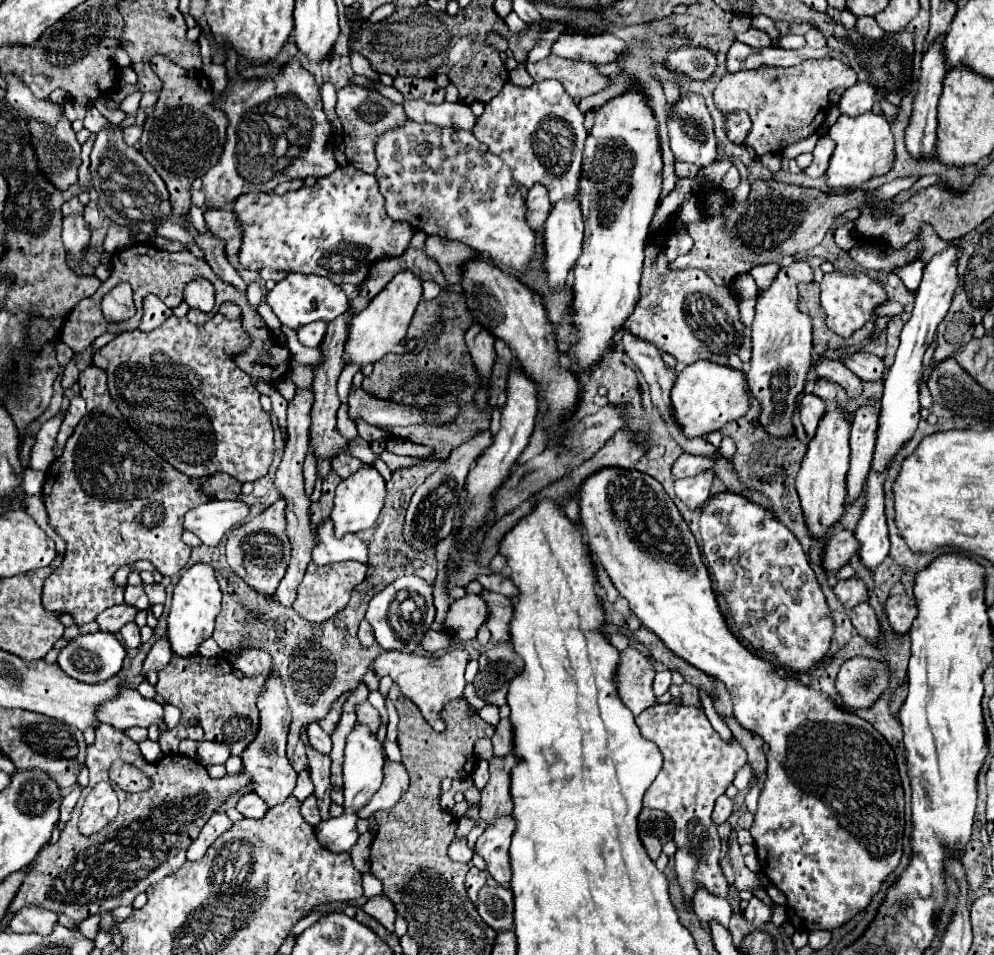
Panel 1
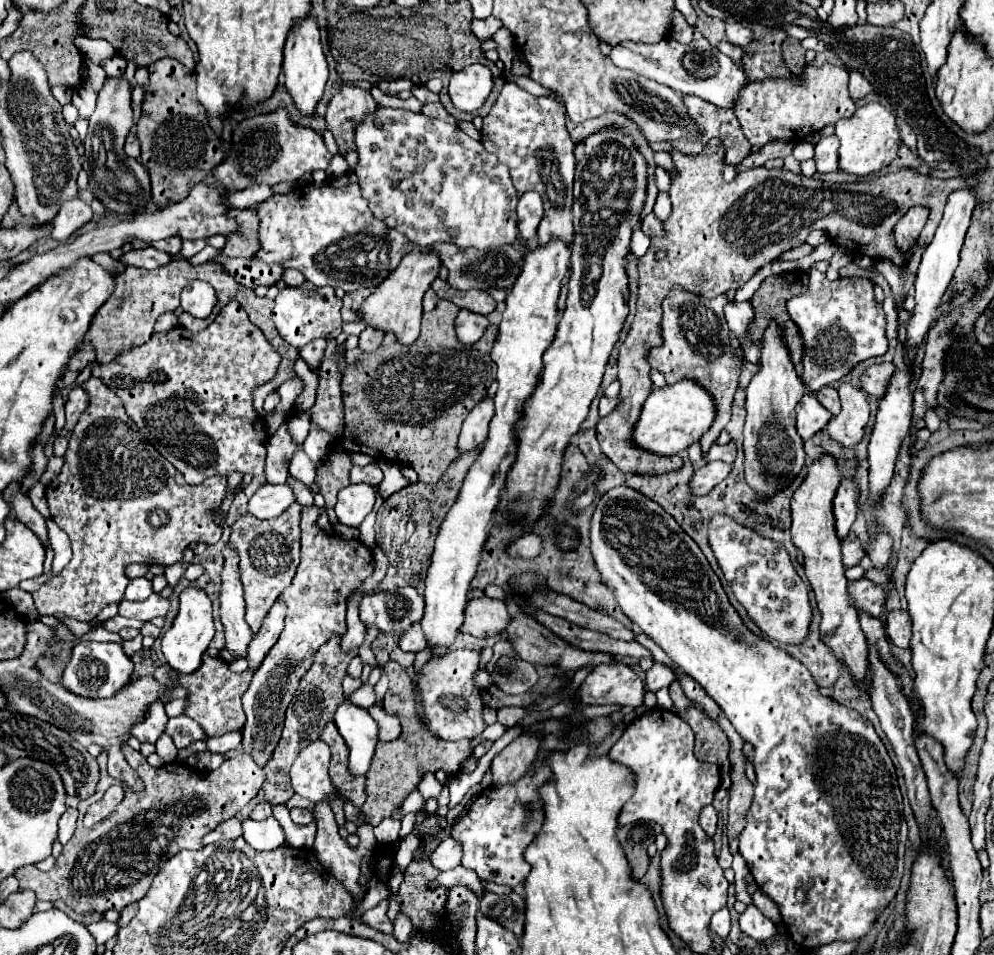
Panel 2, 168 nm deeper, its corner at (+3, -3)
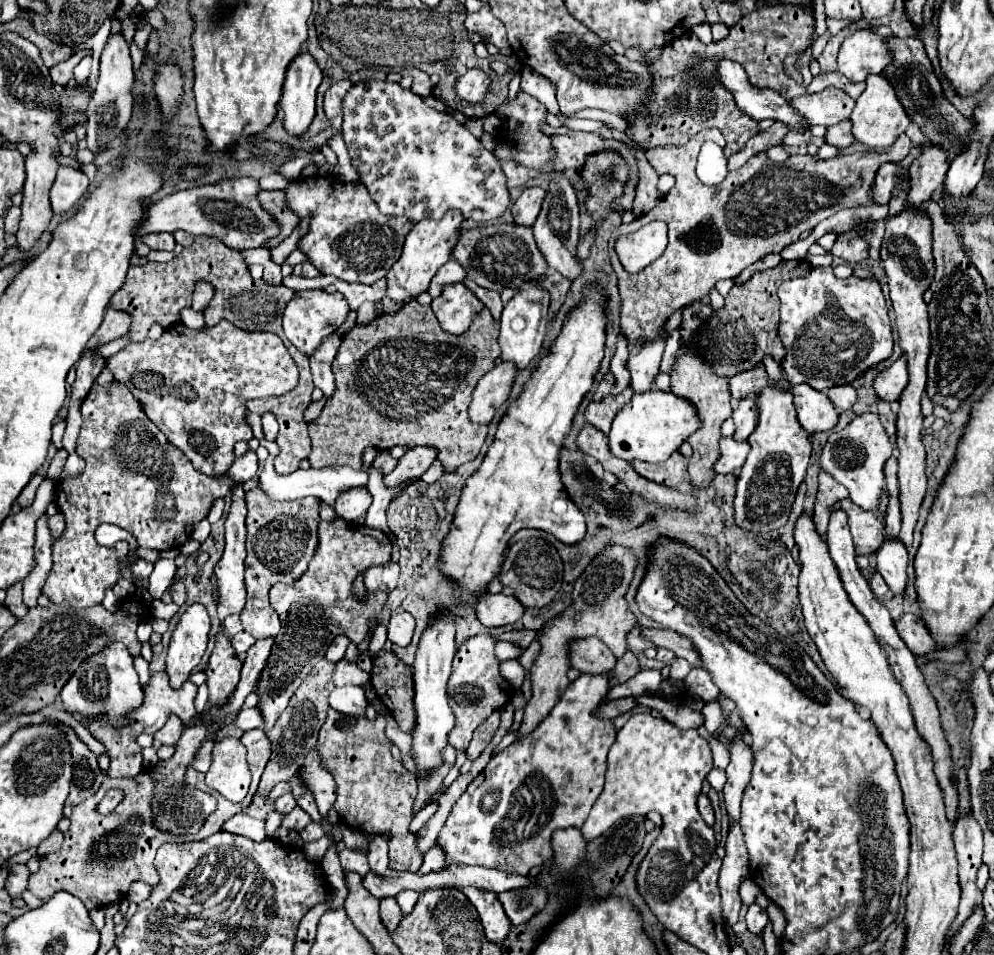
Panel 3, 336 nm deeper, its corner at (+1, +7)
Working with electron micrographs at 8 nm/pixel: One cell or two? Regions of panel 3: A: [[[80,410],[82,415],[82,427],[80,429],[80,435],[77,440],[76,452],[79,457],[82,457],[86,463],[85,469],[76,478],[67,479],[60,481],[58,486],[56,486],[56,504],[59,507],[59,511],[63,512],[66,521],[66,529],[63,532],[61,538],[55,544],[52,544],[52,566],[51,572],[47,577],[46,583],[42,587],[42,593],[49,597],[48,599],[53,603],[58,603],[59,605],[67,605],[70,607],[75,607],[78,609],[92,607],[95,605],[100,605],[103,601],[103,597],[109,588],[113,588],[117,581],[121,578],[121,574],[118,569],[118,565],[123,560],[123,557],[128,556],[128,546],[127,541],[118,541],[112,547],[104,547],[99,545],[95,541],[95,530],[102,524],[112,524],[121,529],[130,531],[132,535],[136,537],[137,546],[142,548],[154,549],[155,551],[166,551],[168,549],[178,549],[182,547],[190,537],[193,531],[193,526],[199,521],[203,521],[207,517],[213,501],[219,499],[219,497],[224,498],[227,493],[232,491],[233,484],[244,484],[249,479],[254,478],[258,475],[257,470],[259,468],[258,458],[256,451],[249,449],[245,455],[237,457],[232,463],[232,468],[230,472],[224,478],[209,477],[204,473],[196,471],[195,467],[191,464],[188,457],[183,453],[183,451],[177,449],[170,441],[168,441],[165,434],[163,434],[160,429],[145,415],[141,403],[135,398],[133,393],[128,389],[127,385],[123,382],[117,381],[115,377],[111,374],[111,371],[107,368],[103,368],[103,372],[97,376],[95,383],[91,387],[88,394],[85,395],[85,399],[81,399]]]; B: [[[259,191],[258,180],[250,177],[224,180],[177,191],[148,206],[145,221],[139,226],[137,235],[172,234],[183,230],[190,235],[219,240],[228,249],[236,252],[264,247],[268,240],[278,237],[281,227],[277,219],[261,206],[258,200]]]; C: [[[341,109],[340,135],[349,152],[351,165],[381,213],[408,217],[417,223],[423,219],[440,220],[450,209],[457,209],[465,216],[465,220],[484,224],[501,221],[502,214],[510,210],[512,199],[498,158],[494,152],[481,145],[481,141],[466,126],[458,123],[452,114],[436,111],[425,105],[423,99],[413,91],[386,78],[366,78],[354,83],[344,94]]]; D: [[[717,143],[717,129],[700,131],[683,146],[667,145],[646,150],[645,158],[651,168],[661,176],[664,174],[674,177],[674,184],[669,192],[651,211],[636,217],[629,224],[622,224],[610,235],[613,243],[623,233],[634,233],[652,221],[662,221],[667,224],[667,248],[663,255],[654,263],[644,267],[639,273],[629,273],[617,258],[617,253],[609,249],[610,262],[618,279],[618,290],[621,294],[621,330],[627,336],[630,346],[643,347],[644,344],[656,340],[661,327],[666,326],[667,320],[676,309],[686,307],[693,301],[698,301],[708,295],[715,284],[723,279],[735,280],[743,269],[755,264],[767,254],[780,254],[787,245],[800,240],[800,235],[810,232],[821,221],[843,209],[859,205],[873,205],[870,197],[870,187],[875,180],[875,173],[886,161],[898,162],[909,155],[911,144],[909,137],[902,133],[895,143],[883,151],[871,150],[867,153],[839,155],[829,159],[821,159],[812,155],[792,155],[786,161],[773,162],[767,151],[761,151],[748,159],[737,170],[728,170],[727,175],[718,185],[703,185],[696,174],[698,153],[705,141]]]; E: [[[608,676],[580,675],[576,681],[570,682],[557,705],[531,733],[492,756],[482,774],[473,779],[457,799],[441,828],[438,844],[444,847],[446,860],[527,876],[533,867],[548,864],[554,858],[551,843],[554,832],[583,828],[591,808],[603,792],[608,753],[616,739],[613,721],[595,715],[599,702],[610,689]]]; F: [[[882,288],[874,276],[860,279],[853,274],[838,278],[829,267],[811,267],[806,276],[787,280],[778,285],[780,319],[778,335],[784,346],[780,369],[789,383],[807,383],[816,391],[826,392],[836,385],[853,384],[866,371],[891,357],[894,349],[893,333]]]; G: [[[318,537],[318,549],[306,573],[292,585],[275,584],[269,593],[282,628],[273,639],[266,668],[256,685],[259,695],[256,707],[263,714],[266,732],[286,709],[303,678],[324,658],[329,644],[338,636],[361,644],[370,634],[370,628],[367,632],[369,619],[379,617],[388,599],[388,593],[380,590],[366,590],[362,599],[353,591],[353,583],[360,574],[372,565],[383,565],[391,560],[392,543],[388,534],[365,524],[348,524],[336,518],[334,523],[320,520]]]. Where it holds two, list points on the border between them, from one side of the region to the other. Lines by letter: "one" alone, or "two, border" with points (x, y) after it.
A: one
B: one
C: one
D: one
E: one
F: one
G: one

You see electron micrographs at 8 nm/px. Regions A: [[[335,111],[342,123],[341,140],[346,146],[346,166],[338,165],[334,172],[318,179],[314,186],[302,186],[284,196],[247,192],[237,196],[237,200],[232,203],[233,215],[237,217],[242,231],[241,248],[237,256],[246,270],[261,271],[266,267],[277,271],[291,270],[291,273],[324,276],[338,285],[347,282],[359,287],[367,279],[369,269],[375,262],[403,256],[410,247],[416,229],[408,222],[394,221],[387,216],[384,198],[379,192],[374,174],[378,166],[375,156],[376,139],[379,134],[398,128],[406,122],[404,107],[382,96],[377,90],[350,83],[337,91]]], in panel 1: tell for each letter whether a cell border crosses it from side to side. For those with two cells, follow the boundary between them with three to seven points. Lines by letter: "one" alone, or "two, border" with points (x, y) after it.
A: two, border (348, 163), (361, 171), (373, 174)

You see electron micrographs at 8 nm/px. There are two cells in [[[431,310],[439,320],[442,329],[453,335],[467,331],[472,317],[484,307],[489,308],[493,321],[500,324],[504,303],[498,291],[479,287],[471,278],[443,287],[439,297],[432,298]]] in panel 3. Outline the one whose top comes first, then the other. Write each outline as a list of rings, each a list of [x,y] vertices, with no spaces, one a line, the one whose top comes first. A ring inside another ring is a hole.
[[[465,278],[462,283],[465,284],[476,297],[478,297],[484,307],[489,308],[489,311],[493,316],[493,321],[499,325],[504,303],[501,301],[501,296],[498,291],[490,291],[490,289],[479,287],[479,285],[476,285],[471,278]]]
[[[462,282],[445,285],[439,297],[432,298],[430,306],[442,329],[453,335],[467,331],[472,317],[484,309],[483,303]]]

